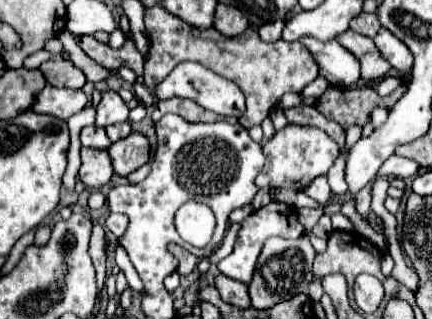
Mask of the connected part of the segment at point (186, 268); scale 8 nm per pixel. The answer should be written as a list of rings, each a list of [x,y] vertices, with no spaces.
[[[170,246],[170,252],[178,258],[178,274],[180,276],[186,276],[186,274],[190,274],[194,268],[196,268],[196,264],[198,264],[198,258],[196,256],[192,256],[190,252],[186,252],[184,248],[180,248],[180,246]]]

